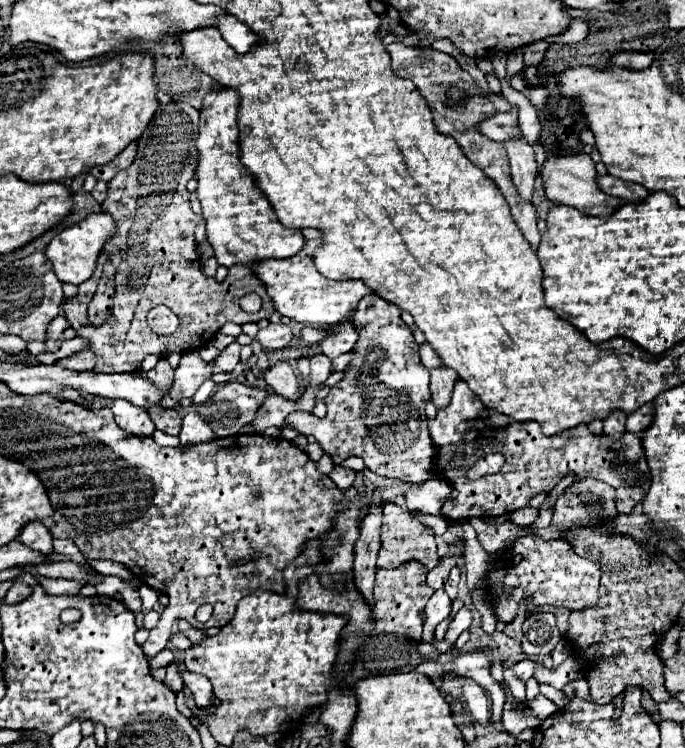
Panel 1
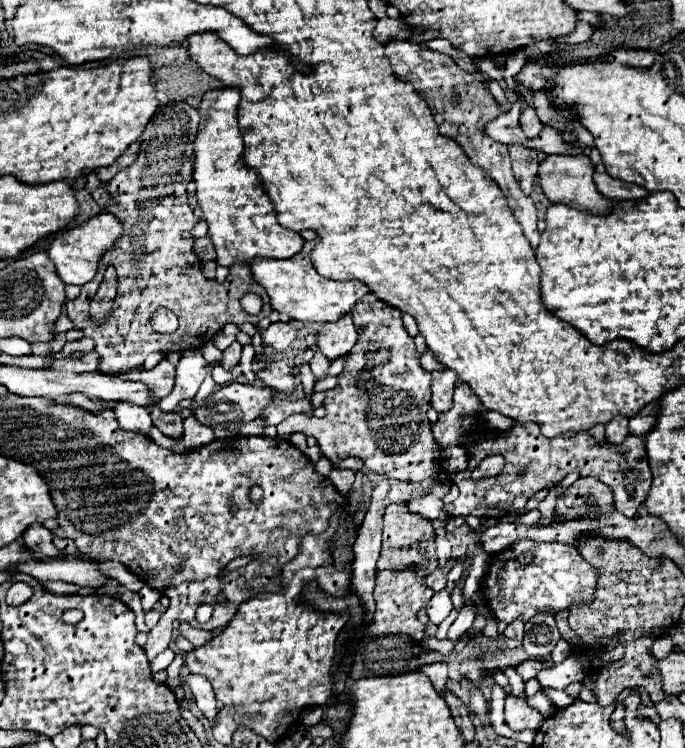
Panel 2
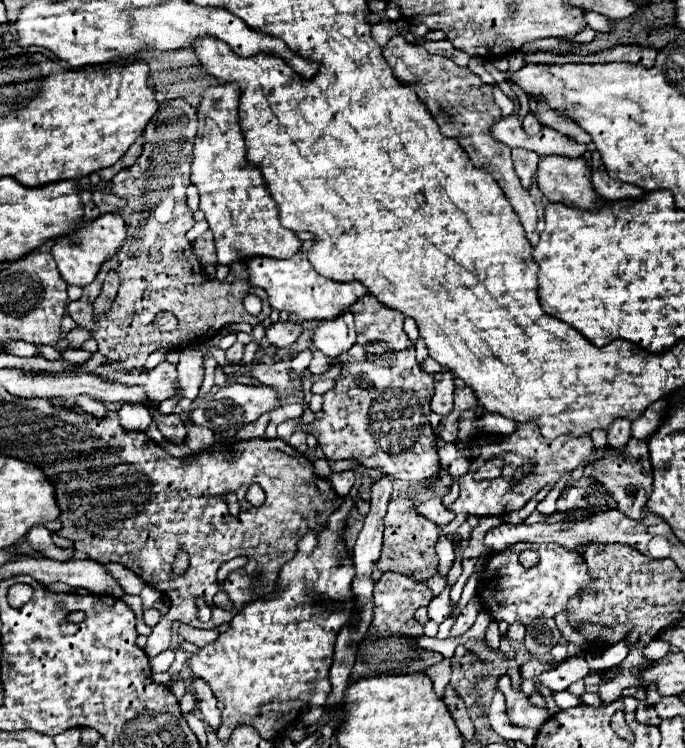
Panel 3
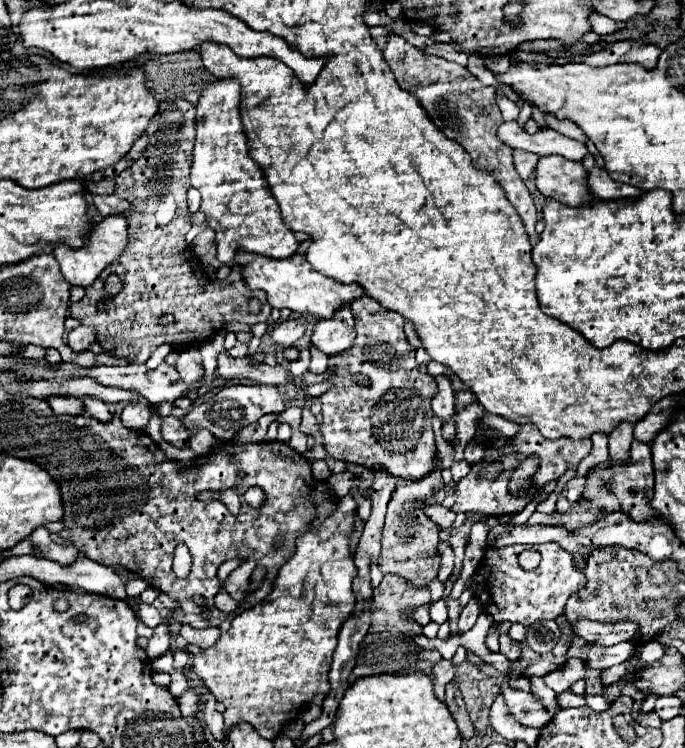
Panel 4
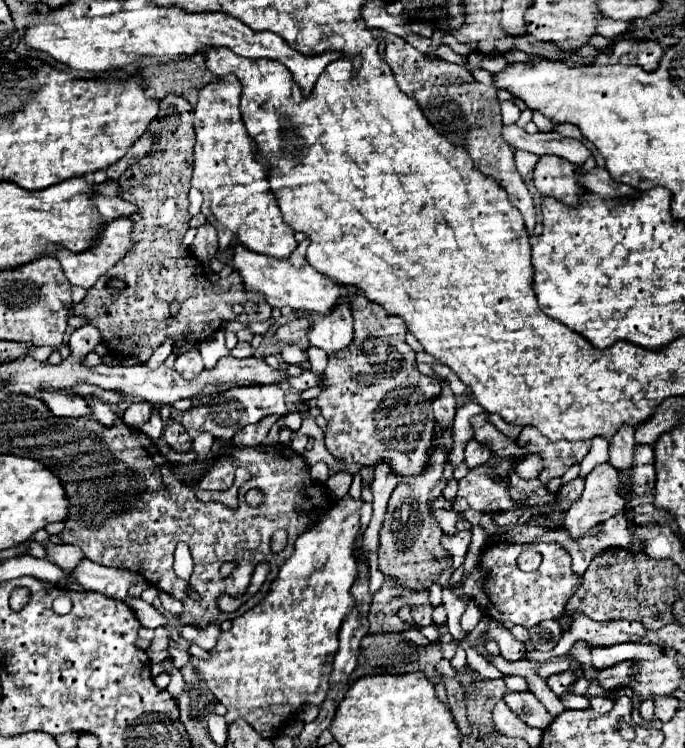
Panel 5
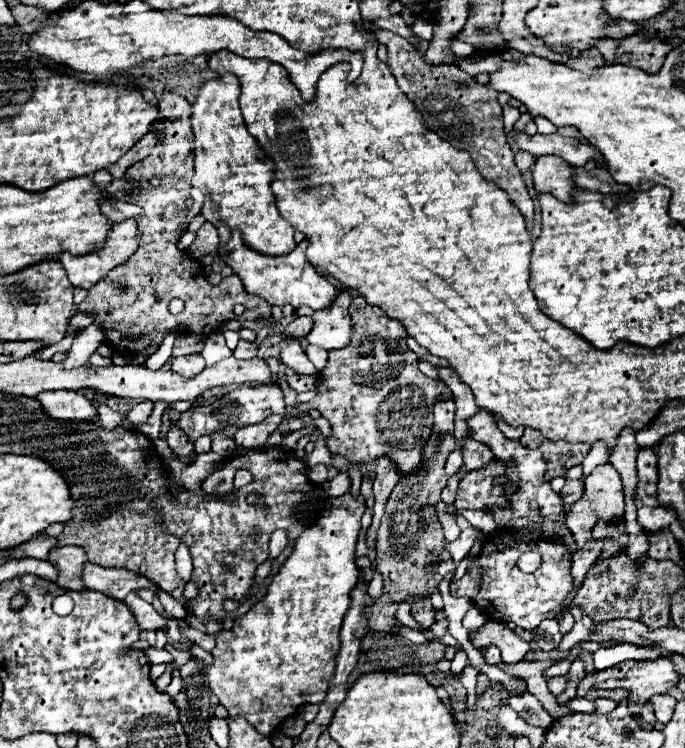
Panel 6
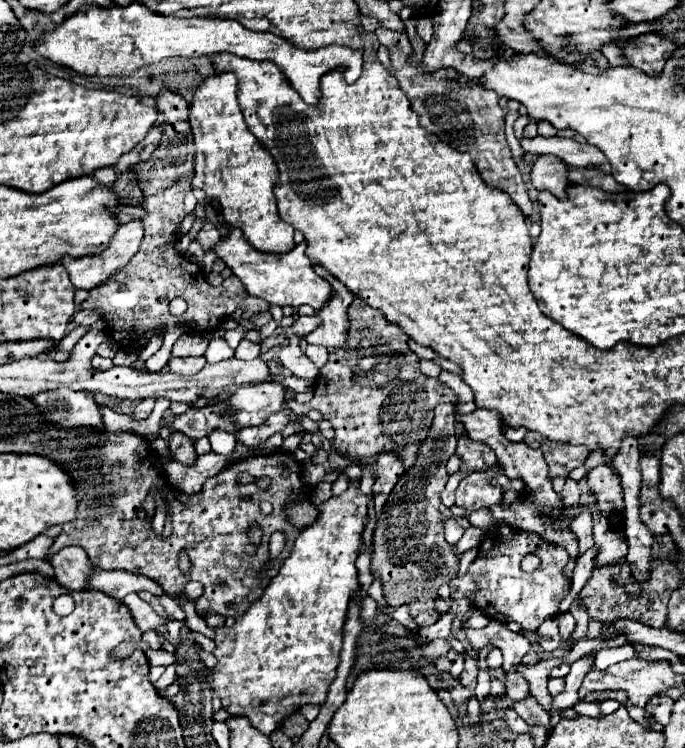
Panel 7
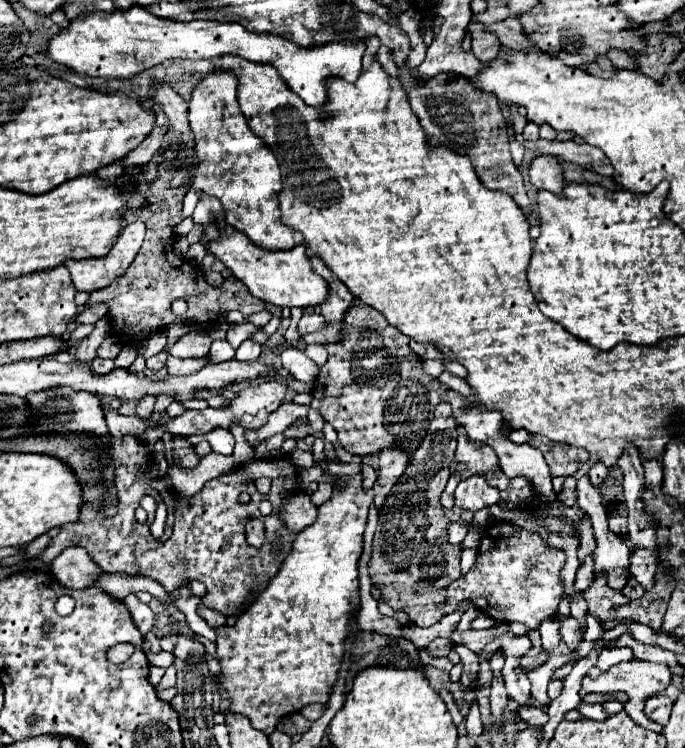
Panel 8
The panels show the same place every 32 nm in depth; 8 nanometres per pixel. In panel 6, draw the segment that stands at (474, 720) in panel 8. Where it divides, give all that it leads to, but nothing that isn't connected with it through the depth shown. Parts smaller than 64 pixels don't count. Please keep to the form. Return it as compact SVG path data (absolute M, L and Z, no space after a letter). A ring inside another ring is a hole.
M467 662L464 670L461 672L459 676L460 683L463 687L466 688L468 692L467 706L469 709L475 708L476 705L477 675L478 671L469 662Z

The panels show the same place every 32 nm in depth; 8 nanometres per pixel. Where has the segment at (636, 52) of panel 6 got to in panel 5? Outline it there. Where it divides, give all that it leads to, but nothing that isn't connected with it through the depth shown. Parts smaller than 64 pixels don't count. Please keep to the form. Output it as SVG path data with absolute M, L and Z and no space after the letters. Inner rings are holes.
M622 38L614 44L612 54L600 54L594 60L594 66L606 66L614 62L622 64L634 64L634 66L644 66L646 72L654 72L664 56L666 48L662 50L662 44L652 42L652 40L638 40L638 38Z

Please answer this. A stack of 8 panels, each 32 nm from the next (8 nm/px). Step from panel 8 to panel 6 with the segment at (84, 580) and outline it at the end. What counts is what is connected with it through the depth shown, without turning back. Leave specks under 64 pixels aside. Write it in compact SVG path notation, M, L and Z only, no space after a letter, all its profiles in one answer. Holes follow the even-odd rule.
M62 546L52 548L48 554L48 560L60 570L56 584L60 584L66 590L82 590L82 570L88 562L84 550L80 546Z

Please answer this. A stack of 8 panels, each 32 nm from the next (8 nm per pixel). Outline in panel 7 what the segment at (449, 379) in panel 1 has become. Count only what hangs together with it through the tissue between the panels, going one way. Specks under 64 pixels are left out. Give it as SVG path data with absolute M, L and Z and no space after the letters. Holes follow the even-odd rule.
M452 404L434 408L432 428L416 454L414 466L400 476L400 482L392 488L382 516L378 518L370 572L374 578L382 580L388 606L398 608L402 604L432 602L440 598L440 586L458 576L458 558L444 538L444 516L440 512L440 492L448 480L446 462L456 450L456 440L450 440L450 436L456 436L454 424Z

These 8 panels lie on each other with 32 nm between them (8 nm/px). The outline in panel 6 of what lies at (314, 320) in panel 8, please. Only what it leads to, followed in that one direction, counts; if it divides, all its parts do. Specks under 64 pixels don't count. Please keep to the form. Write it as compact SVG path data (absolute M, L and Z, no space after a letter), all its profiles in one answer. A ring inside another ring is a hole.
M298 316L298 318L294 318L294 322L290 326L286 326L284 336L300 340L300 338L304 338L312 330L312 326L314 326L314 320L310 316Z

